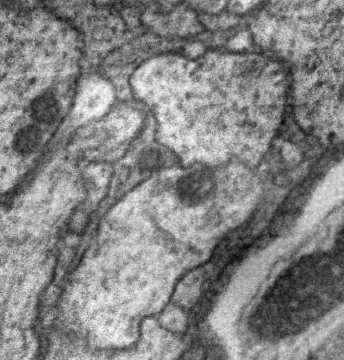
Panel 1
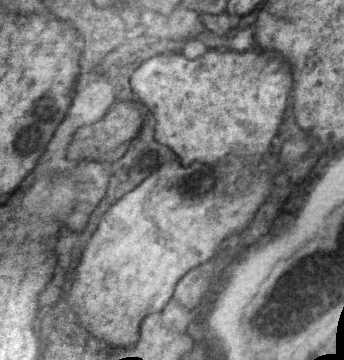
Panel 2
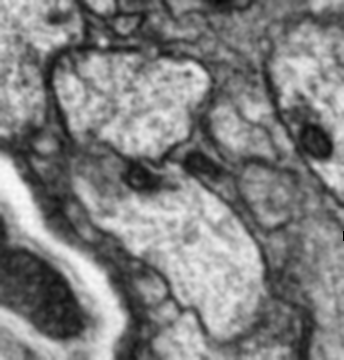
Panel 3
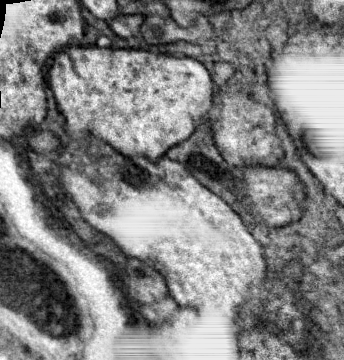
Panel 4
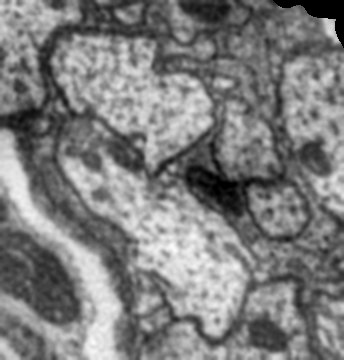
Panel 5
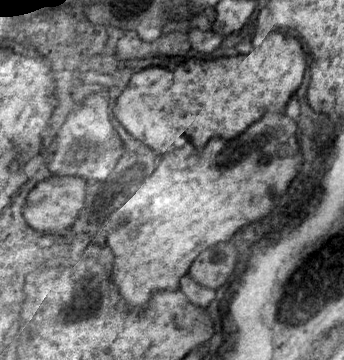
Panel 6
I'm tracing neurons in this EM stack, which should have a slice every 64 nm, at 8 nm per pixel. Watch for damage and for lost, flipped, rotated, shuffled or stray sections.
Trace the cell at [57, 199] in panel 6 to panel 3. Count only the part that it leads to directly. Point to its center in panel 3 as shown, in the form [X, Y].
[255, 186]

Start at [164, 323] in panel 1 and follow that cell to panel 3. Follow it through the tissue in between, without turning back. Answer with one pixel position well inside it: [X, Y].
[162, 314]

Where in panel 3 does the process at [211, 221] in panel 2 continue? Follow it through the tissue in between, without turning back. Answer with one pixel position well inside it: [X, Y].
[159, 214]

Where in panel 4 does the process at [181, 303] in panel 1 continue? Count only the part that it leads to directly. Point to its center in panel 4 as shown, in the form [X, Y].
[146, 286]

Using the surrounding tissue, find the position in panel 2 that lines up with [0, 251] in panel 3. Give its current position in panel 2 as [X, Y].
[343, 251]

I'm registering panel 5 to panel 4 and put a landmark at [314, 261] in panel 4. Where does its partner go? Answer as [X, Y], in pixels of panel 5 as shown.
[313, 276]

